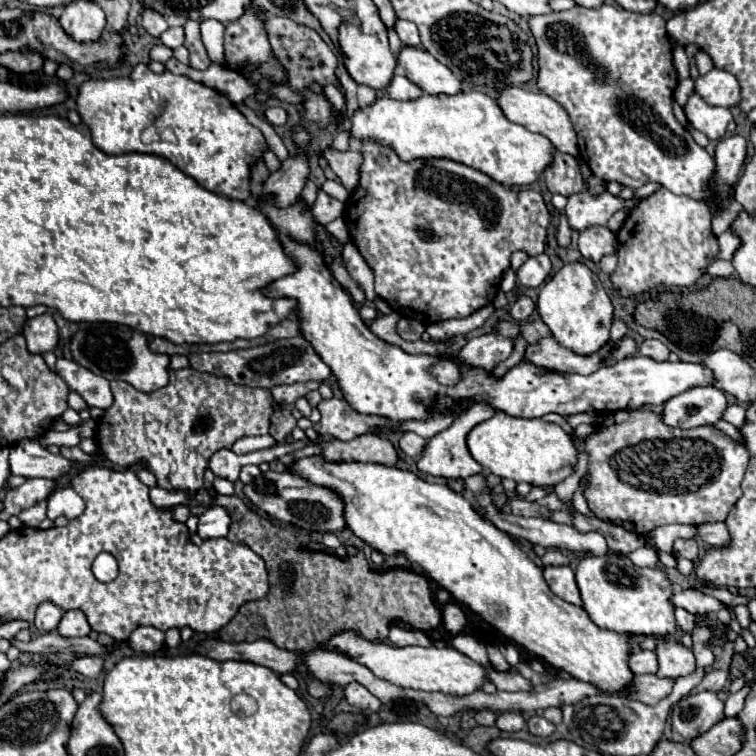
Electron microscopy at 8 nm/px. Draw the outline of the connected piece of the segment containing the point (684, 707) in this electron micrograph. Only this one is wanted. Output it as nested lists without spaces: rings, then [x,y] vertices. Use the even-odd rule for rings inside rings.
[[[714,692],[688,694],[672,708],[672,730],[676,730],[686,742],[692,742],[722,718],[724,702]]]

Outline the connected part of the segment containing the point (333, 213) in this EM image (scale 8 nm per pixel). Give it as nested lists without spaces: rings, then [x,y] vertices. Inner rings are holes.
[[[318,190],[318,198],[316,198],[314,206],[312,206],[312,214],[320,224],[328,224],[328,222],[342,216],[342,202],[332,198],[324,190]]]

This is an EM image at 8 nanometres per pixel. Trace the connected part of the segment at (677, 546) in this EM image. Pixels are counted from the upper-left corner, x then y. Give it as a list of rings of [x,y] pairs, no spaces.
[[[678,538],[678,540],[674,540],[674,550],[680,556],[692,560],[694,564],[698,562],[698,544],[696,544],[696,540],[682,540],[682,538]]]

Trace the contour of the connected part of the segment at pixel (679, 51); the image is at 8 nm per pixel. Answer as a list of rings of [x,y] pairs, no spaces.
[[[682,46],[674,50],[674,68],[676,68],[680,80],[690,76],[690,62],[688,62],[688,56],[686,56],[686,52],[684,52]]]

